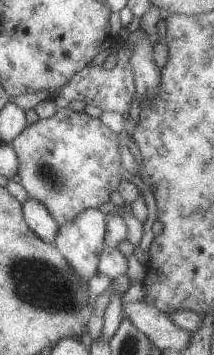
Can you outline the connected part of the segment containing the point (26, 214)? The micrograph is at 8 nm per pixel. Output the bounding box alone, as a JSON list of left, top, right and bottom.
[20,196,59,243]

